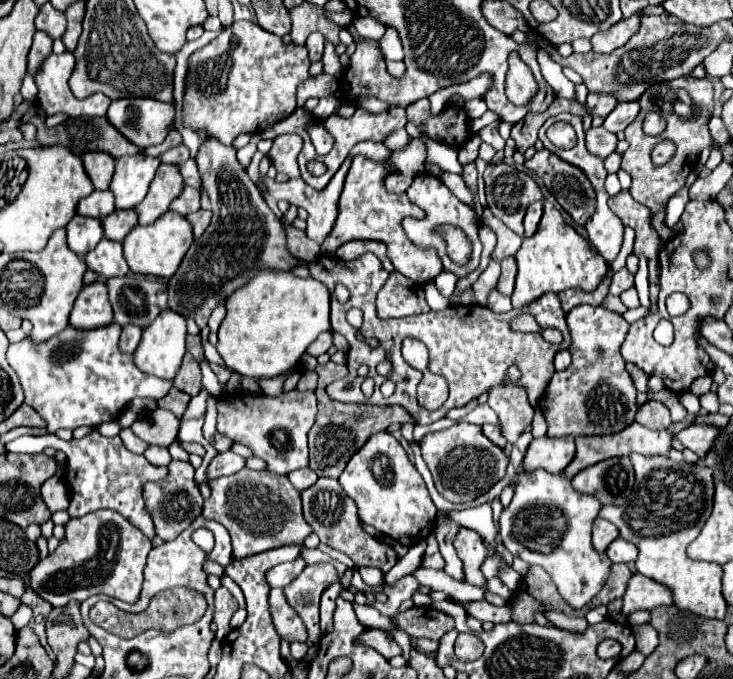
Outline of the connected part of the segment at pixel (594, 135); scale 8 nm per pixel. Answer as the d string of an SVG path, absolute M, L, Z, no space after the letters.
M603 126L591 127L585 132L587 150L599 158L607 158L617 148L617 136L607 131Z

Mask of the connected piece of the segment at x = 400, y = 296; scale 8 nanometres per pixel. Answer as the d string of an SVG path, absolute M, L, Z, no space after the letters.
M391 272L377 296L377 316L385 320L421 312L429 312L429 306L423 292L419 292L419 286L411 284L411 280L407 280L403 274Z

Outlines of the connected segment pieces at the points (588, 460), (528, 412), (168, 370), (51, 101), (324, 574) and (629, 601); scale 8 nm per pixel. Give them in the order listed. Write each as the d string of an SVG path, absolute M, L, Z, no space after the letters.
M633 422L633 424L629 424L627 428L623 428L621 432L615 432L615 434L579 436L579 438L575 438L575 444L577 444L577 454L575 454L573 462L565 468L565 476L567 478L573 478L583 468L593 466L593 464L597 464L601 460L615 458L615 456L629 456L631 452L639 452L639 454L645 454L645 456L651 456L651 454L669 454L671 436L669 436L667 430L649 430L649 428L643 428L637 422Z
M509 368L509 384L503 388L493 388L489 392L489 406L495 410L499 416L501 432L507 438L507 442L515 442L523 430L531 424L533 420L533 408L527 402L527 394L523 388L515 386L513 382L519 380L519 370Z
M169 308L159 312L143 330L143 338L135 350L135 364L147 374L171 380L185 354L185 336L187 320L181 314Z
M63 52L63 54L59 54L59 56L57 56L57 54L49 54L49 56L43 60L39 72L35 72L35 76L33 76L33 78L35 78L35 84L37 84L37 90L39 90L37 102L43 106L43 110L45 110L47 114L63 112L63 114L69 114L71 118L77 118L77 116L105 116L105 114L107 114L107 108L109 108L109 104L111 104L111 100L109 100L107 96L95 94L95 96L85 98L85 100L77 100L77 98L71 94L67 80L69 80L69 76L71 76L71 72L73 72L73 62L75 62L75 58L73 58L71 52Z
M313 564L307 566L285 588L285 596L289 604L295 608L295 612L299 612L299 616L303 618L311 642L319 642L323 636L319 630L319 598L323 590L337 580L337 570L331 564Z
M635 572L623 596L621 614L629 616L635 610L653 610L657 606L671 606L671 604L673 604L673 592L667 586Z

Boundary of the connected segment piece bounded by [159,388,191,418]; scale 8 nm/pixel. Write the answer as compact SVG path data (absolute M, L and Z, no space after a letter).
M171 388L171 392L159 402L159 408L165 408L165 410L171 410L177 418L183 416L187 404L189 404L191 396L187 396L185 392L179 392L177 388Z

